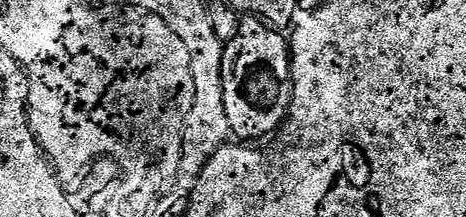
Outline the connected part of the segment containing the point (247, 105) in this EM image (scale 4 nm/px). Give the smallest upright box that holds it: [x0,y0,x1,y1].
[223,16,292,140]

